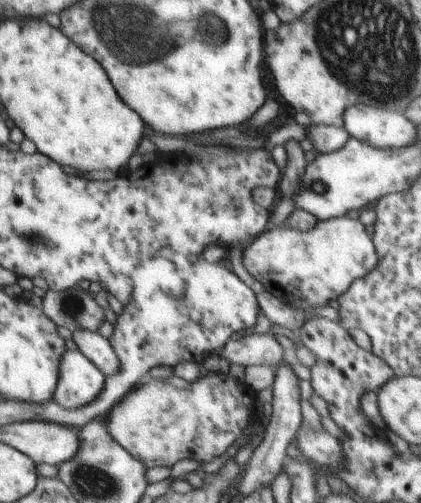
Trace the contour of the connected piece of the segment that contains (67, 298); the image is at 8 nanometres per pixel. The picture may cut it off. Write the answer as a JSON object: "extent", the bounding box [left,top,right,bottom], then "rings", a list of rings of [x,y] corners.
{"extent":[41,287,104,333],"rings":[[[79,287],[63,291],[47,290],[41,309],[52,322],[67,328],[71,333],[80,329],[95,332],[104,314],[97,303]]]}

